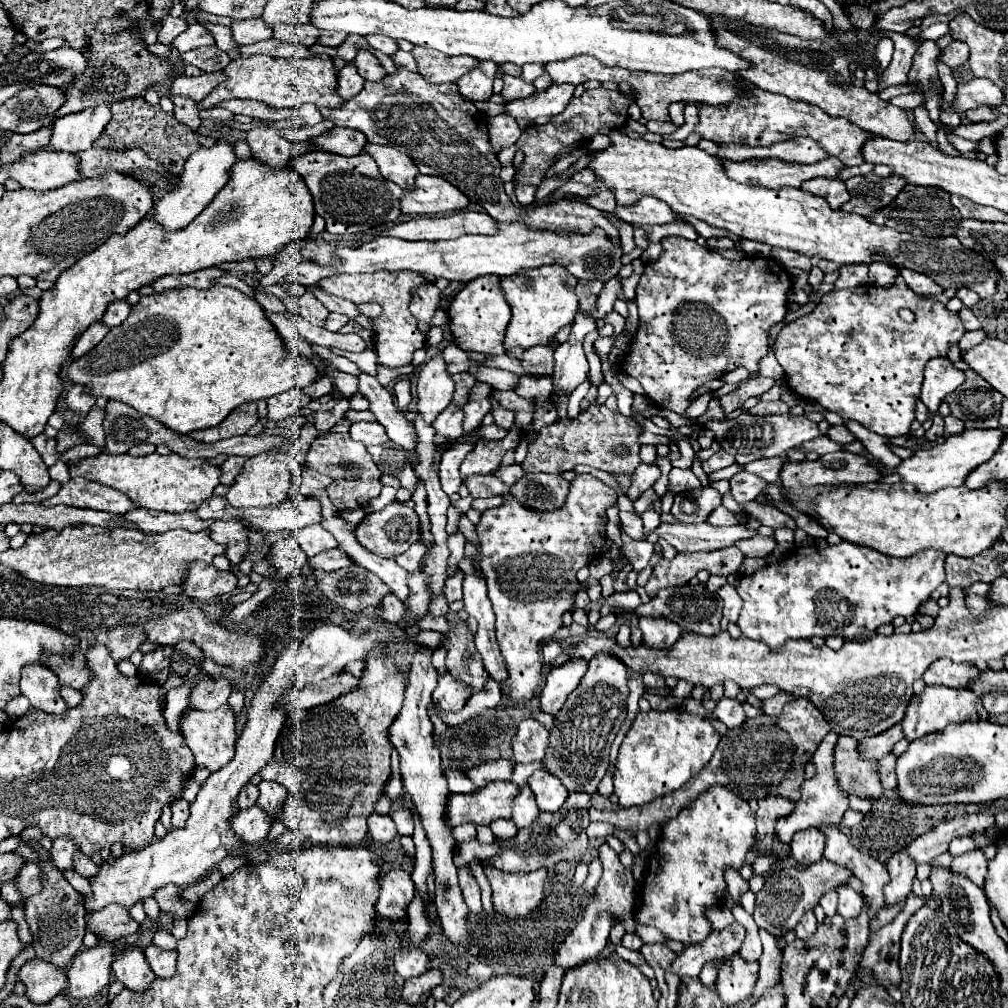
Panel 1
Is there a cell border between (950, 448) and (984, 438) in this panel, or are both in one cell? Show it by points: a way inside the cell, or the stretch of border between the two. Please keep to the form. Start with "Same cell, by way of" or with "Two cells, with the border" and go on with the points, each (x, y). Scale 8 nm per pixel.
Same cell, by way of (967, 444)

